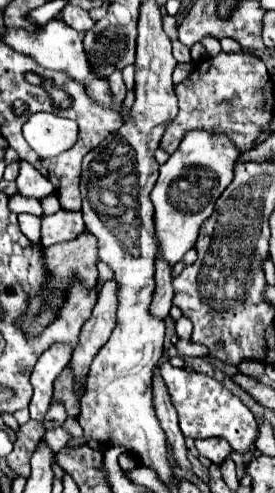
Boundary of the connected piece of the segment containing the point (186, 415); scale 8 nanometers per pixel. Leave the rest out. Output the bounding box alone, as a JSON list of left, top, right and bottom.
[161,362,257,452]

